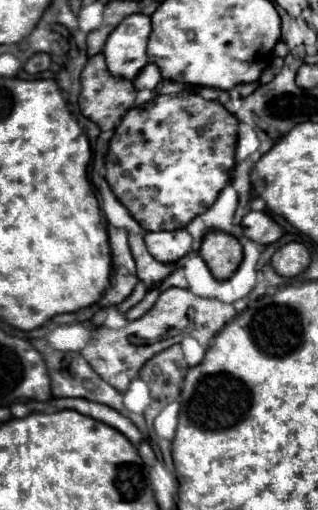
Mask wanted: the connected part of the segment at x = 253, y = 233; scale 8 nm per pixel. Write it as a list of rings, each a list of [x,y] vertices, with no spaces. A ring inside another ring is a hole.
[[[250,211],[242,219],[244,235],[260,245],[274,243],[282,237],[282,227],[266,211]]]

